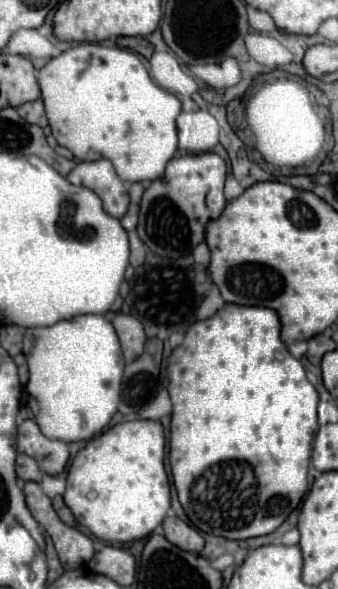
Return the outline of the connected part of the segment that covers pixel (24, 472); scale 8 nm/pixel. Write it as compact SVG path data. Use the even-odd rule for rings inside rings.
M19 453L17 455L17 477L23 479L23 481L41 481L43 473L37 465L37 461L25 453Z

